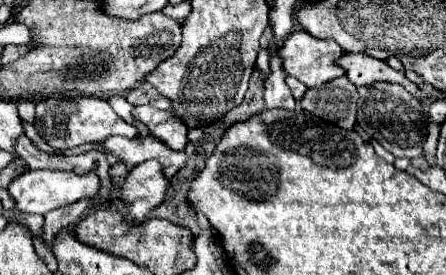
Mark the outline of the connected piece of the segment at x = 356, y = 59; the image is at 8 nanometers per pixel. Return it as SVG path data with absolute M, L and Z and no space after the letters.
M348 52L342 58L338 58L336 64L346 70L346 78L354 86L368 86L368 84L378 82L378 80L396 82L396 84L402 84L410 94L416 94L416 98L424 96L424 92L420 88L416 88L416 84L412 84L404 74L392 70L382 60L374 60L368 54L352 54L352 52Z

